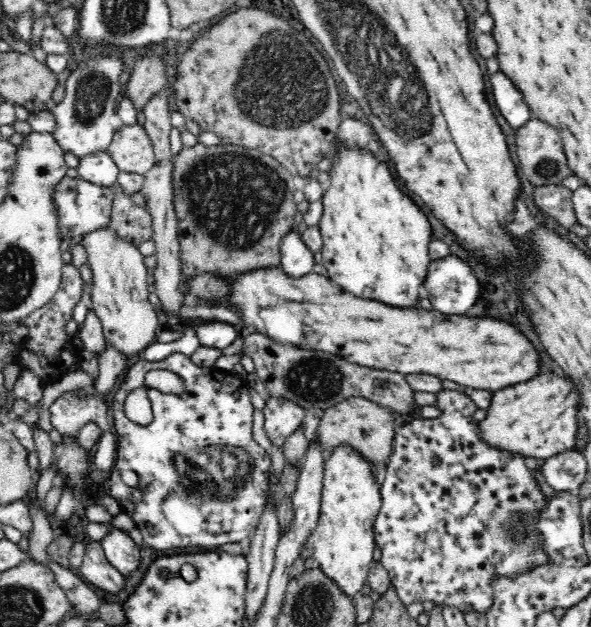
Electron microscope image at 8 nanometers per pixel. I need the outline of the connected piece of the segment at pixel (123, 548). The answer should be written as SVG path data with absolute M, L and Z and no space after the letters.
M112 526L99 541L110 563L125 577L140 565L140 547L125 530Z

